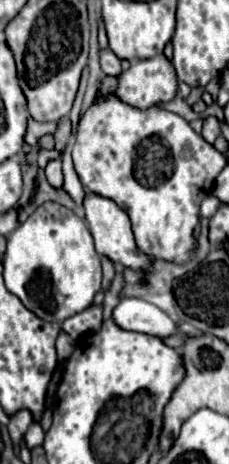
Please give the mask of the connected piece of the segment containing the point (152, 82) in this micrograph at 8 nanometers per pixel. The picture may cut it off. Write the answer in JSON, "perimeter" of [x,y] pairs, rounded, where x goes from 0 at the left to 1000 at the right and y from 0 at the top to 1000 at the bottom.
{"perimeter":[[[699,116],[672,121],[655,129],[603,129],[576,134],[576,142],[559,151],[533,151],[524,164],[454,162],[428,172],[428,211],[454,211],[472,203],[515,207],[533,220],[603,233],[603,237],[638,237],[655,228],[681,228],[690,220],[742,220],[777,198],[777,168],[769,168],[769,151],[751,142],[751,134]]]}

